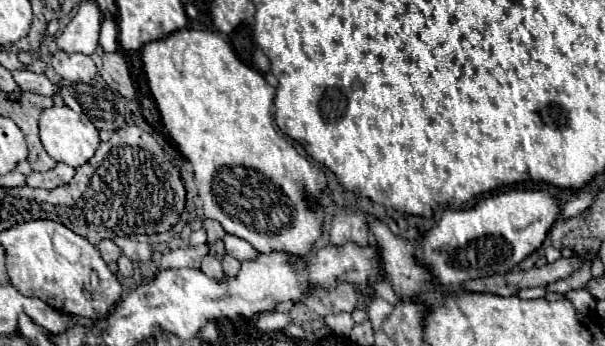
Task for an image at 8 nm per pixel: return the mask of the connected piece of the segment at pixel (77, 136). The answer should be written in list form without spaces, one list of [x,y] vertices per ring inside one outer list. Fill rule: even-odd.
[[[53,106],[53,108],[43,110],[41,120],[39,120],[39,136],[41,136],[41,144],[45,146],[47,154],[55,162],[69,164],[73,168],[89,162],[101,142],[99,132],[93,126],[93,122],[89,122],[89,118],[81,118],[81,114],[69,110],[67,106]]]

